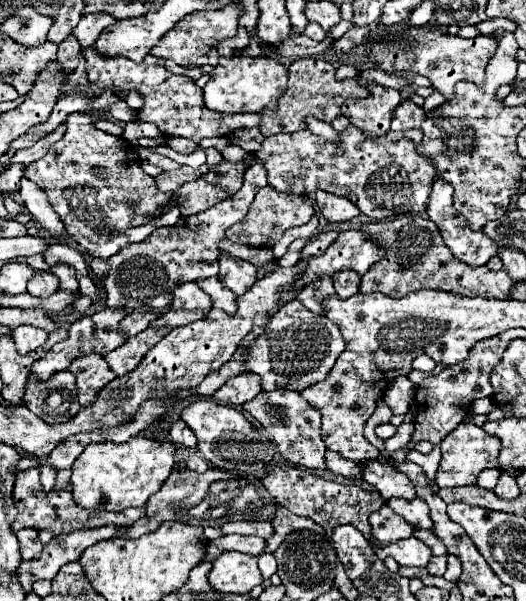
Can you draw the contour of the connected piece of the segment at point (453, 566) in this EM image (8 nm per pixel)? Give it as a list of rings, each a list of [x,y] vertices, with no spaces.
[[[450,554],[448,556],[448,570],[446,570],[444,578],[450,582],[456,582],[460,578],[460,566],[462,566],[462,562],[458,562],[458,556]]]

